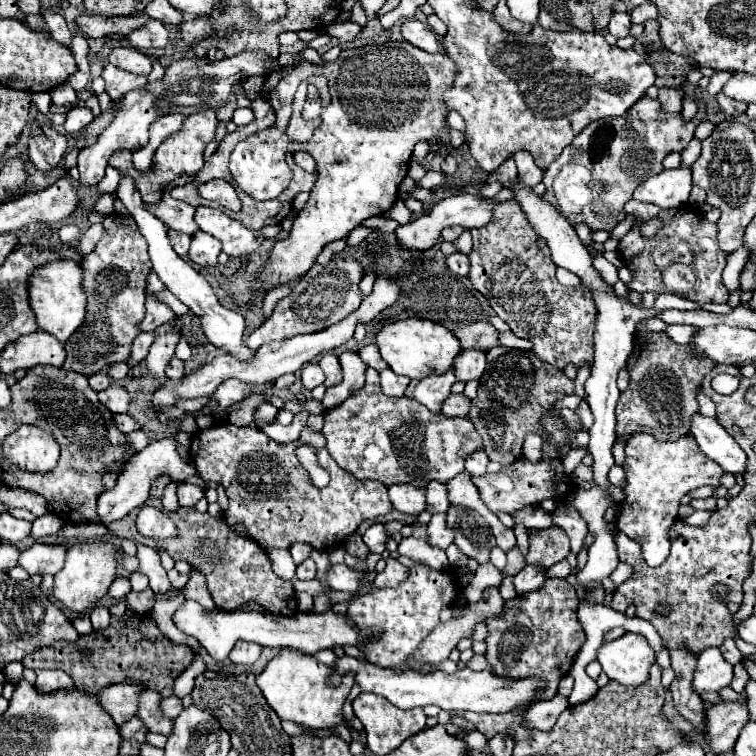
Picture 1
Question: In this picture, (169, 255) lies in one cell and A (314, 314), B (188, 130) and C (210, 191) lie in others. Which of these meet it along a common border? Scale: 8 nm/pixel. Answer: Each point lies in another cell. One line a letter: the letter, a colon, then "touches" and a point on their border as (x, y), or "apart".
A: touches (247, 345)
B: touches (135, 187)
C: apart

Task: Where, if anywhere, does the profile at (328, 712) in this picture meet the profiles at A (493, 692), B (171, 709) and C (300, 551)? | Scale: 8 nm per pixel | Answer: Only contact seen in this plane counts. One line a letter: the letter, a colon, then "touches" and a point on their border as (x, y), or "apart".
A: touches (341, 679)
B: apart
C: apart

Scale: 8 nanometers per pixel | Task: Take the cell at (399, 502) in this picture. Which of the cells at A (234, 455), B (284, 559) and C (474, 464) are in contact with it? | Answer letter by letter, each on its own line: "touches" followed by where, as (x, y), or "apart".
A: touches (389, 499)
B: apart
C: apart

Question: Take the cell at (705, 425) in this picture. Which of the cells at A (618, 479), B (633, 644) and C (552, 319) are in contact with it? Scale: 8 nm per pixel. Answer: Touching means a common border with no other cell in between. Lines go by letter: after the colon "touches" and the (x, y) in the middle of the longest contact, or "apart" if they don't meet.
A: apart
B: apart
C: apart

